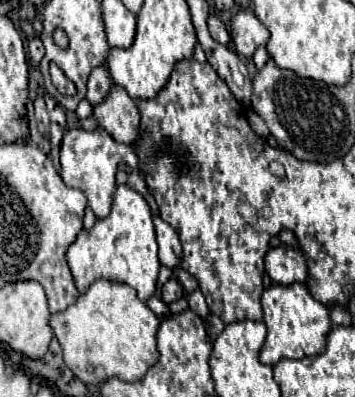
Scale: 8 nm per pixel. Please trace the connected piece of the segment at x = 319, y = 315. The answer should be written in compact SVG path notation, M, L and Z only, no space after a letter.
M273 284L263 292L261 308L263 308L263 322L267 326L267 338L259 352L259 360L263 364L273 366L283 358L303 358L323 352L327 332L331 330L329 312L323 304L319 304L319 300L311 296L305 284L291 284L291 286Z

